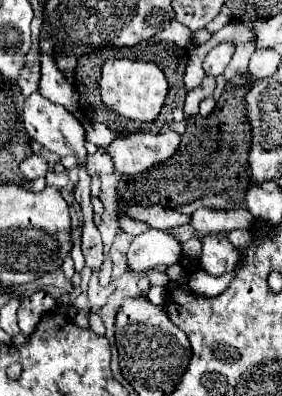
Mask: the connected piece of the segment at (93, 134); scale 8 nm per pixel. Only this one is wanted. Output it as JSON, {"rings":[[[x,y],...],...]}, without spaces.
{"rings":[[[89,119],[83,121],[83,127],[85,127],[85,133],[87,133],[87,139],[93,141],[97,147],[107,147],[107,145],[113,143],[117,137],[129,135],[129,131],[113,131],[113,129],[109,129],[105,123],[93,123],[93,121],[89,121]]]}

